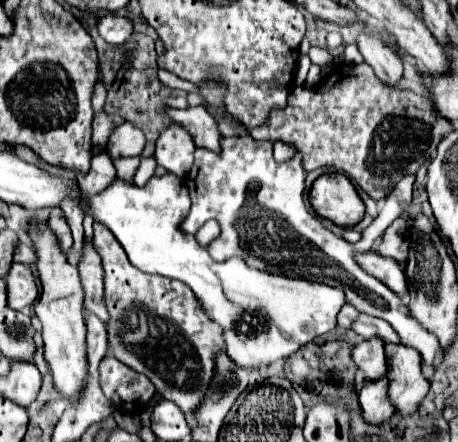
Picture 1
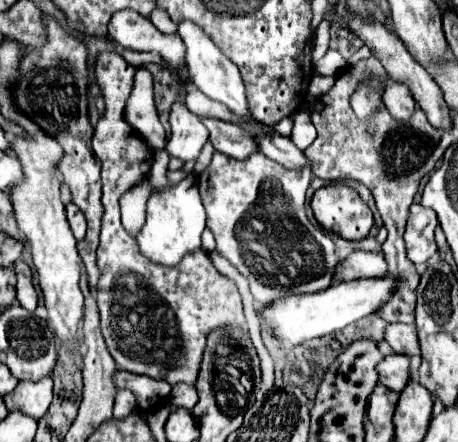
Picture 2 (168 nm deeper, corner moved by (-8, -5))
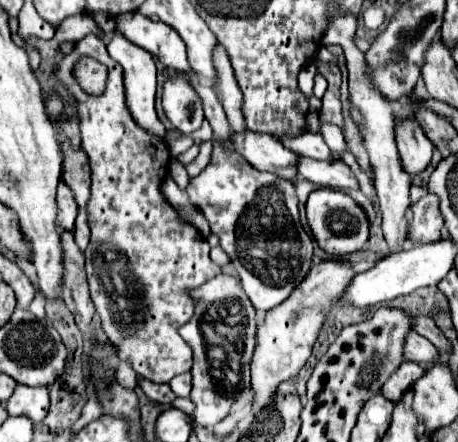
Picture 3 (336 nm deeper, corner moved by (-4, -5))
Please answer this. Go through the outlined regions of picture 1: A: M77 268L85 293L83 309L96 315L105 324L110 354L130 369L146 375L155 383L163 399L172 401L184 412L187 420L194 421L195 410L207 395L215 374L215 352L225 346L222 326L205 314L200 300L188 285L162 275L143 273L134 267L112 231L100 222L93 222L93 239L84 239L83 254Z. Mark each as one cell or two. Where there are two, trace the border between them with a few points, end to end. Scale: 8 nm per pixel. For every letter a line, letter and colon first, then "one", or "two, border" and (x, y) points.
A: two, border (91, 240), (91, 245), (99, 256), (103, 271), (103, 302), (108, 313), (105, 324)

